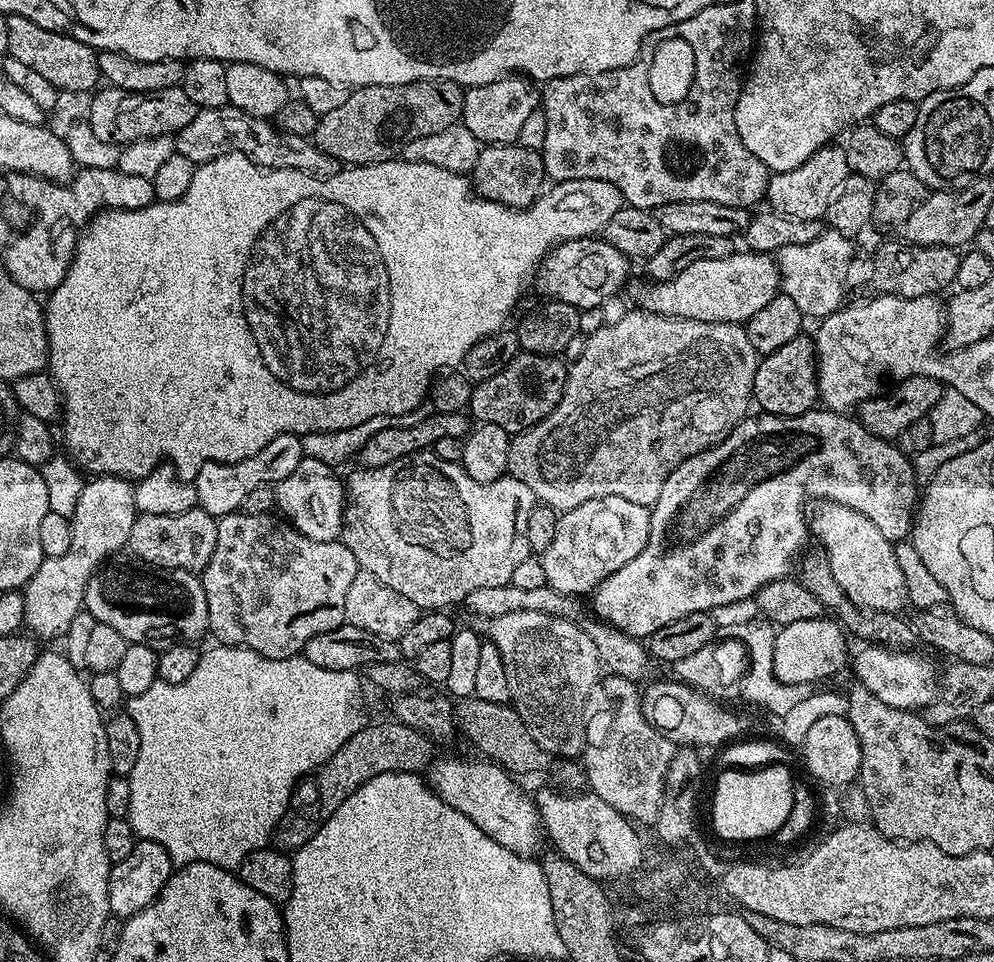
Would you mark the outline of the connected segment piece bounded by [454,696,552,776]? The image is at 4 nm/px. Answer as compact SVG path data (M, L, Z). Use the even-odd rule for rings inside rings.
M469 696L454 708L459 731L477 748L479 755L504 767L513 775L532 774L544 769L552 758L538 746L529 734L516 708L509 703L486 702L477 696Z

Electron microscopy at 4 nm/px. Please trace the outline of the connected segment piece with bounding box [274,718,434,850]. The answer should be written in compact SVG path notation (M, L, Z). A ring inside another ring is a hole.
M395 718L380 720L377 724L365 723L341 748L334 750L330 758L315 772L304 777L292 792L288 808L282 814L274 833L275 847L281 850L297 850L318 833L324 820L345 802L349 793L378 774L391 772L423 773L434 759L433 737L419 732Z

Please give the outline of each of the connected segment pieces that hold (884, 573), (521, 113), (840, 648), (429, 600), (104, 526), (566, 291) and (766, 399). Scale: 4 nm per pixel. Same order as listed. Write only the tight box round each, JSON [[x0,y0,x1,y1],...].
[[810,500,908,613],[462,74,541,145],[774,618,849,685],[342,450,538,610],[22,475,137,641],[534,236,630,310],[752,335,820,416]]

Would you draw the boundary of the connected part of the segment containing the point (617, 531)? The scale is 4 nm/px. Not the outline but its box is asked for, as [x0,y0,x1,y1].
[542,496,651,598]

